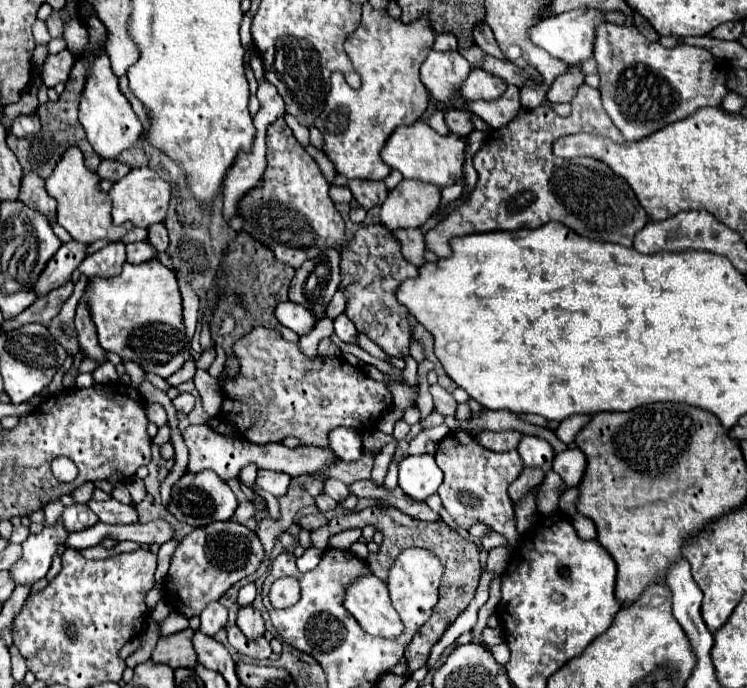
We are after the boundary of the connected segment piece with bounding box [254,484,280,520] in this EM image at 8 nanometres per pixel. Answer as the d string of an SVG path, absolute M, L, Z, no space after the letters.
M254 484L254 491L257 494L260 494L260 496L262 496L262 498L264 498L264 500L266 501L266 507L269 515L272 516L272 518L274 518L275 520L276 518L280 518L280 508L278 504L278 499L272 496L272 494L259 489L256 484Z

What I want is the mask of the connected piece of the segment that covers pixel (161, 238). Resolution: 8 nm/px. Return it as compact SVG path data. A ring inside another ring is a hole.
M162 222L152 224L152 226L148 228L148 240L150 240L150 244L152 244L156 250L160 250L160 252L166 250L166 246L168 246L168 232L166 232L166 228L164 228Z

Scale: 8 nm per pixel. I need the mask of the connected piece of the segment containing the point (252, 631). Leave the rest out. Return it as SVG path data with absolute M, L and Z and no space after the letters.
M254 606L240 608L236 624L248 640L258 640L260 636L264 636L264 620Z

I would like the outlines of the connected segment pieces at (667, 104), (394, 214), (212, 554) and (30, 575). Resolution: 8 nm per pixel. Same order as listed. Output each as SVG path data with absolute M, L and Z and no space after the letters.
M602 22L596 28L594 58L598 62L604 110L628 142L646 138L702 106L720 106L728 92L722 60L704 48L682 42L676 48L664 48L658 42L646 40L636 26Z
M402 180L380 206L380 220L388 230L416 228L434 214L438 204L438 188L418 180Z
M212 522L210 526L196 528L178 540L178 548L172 556L170 572L164 582L164 598L182 616L198 616L208 602L220 600L230 586L254 574L262 558L264 550L258 536L238 522Z
M58 520L56 526L44 526L40 534L30 534L26 542L22 542L24 554L10 568L10 576L16 586L32 586L34 582L46 578L50 570L52 556L56 554L56 544L66 540L66 530Z

